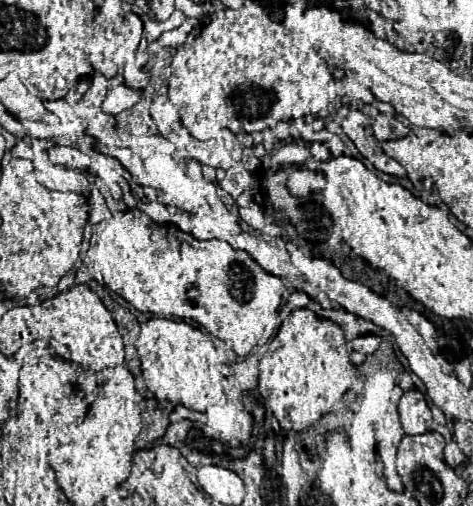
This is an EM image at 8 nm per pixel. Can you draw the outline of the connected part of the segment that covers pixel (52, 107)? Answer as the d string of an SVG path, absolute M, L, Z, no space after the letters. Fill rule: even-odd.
M44 101L42 103L44 105L44 109L48 111L48 113L54 113L56 117L60 117L60 119L72 119L74 117L74 109L72 109L72 105L68 105L66 101Z

